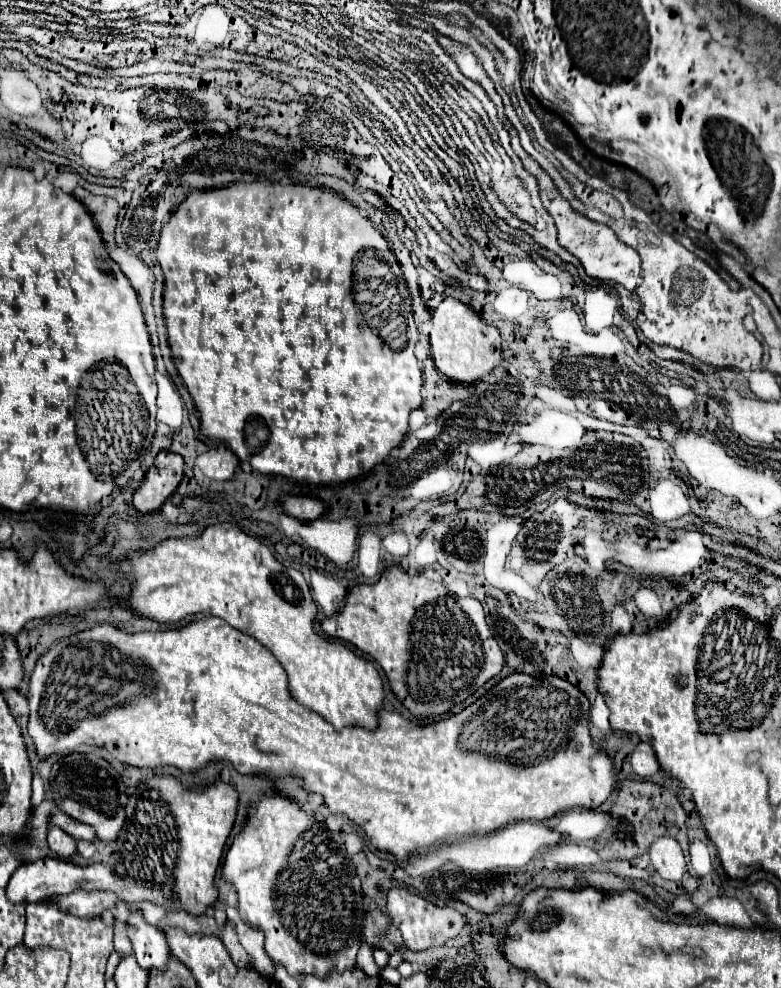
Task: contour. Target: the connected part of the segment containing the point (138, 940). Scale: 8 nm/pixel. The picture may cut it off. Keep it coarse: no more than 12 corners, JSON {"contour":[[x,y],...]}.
{"contour":[[130,910],[128,938],[142,968],[166,970],[166,936]]}

